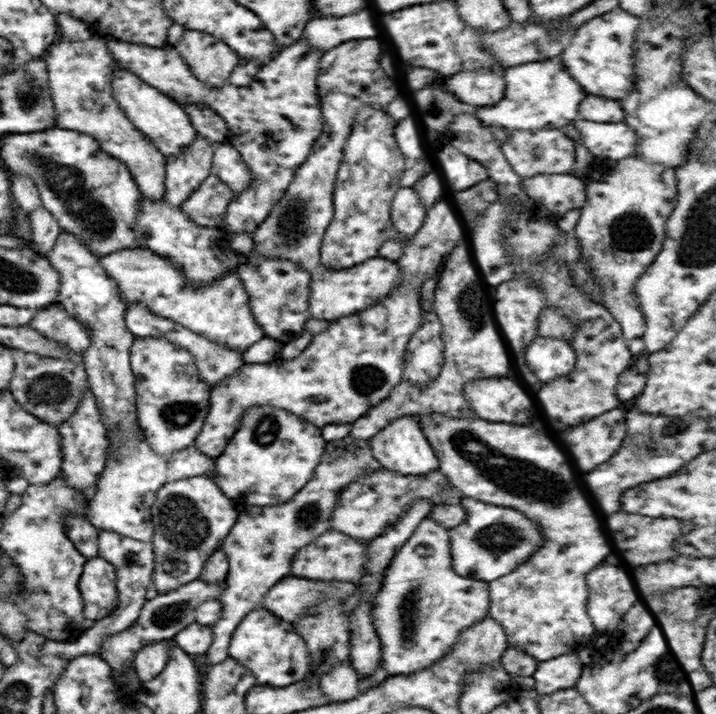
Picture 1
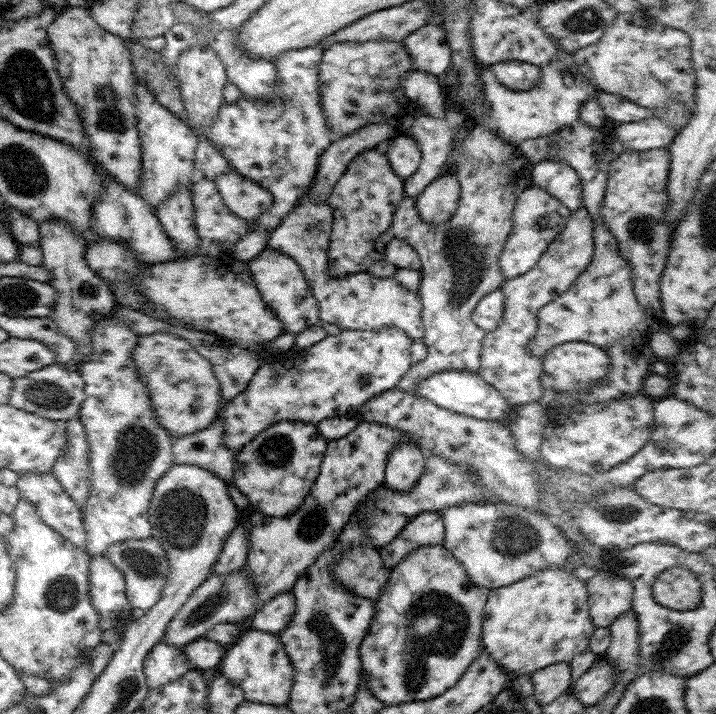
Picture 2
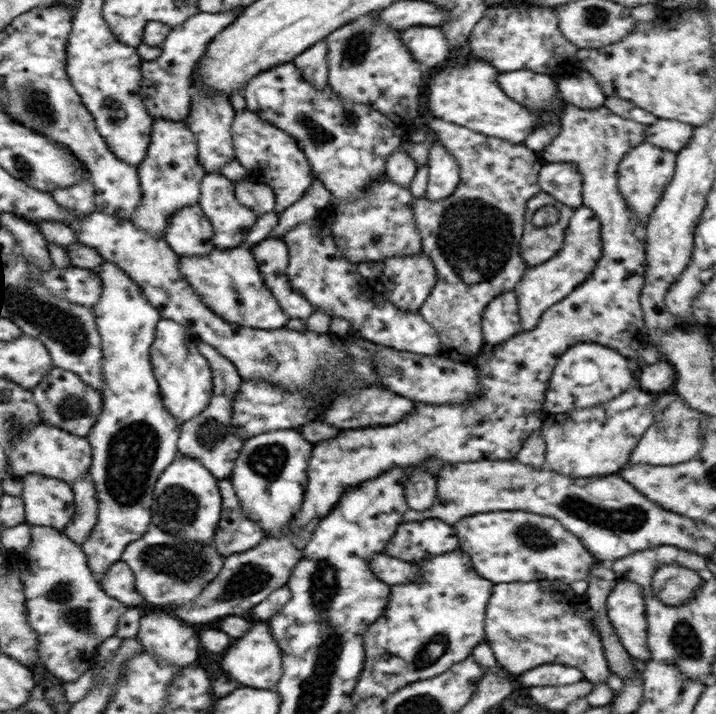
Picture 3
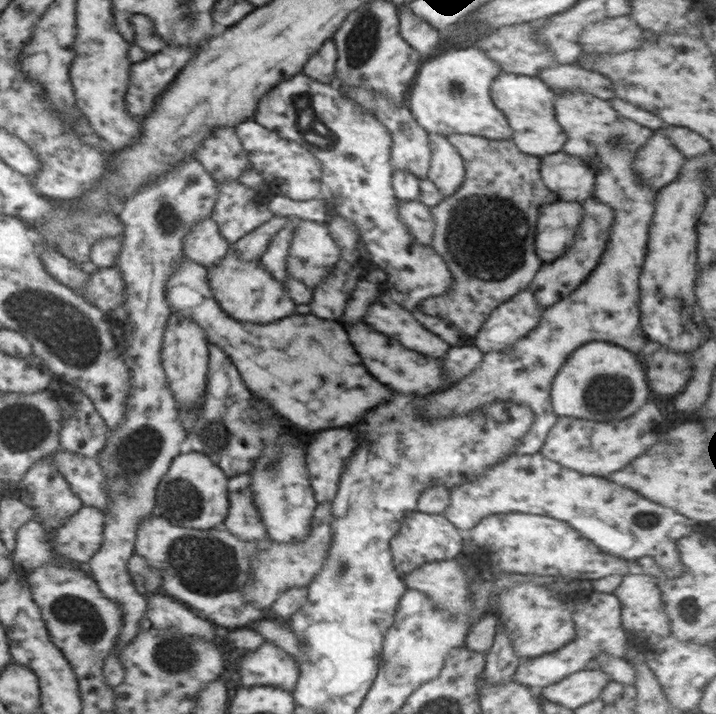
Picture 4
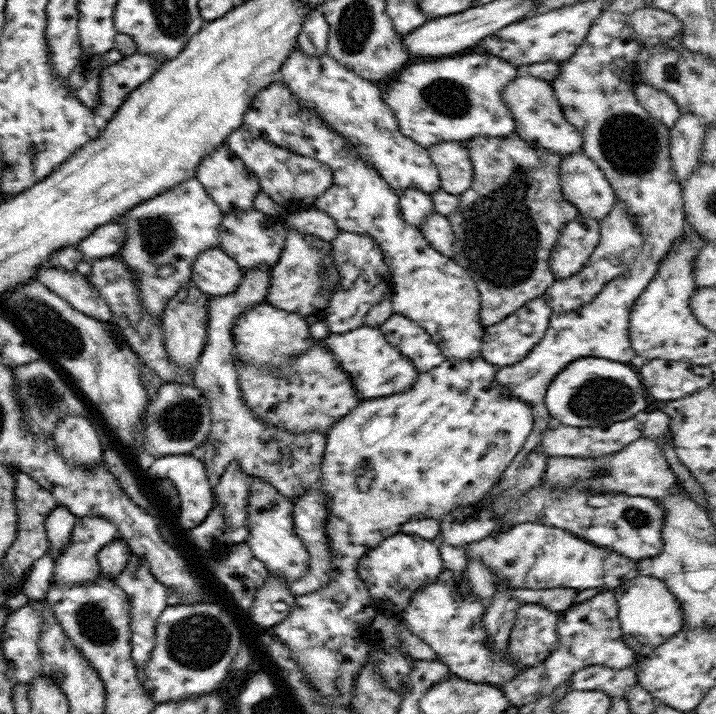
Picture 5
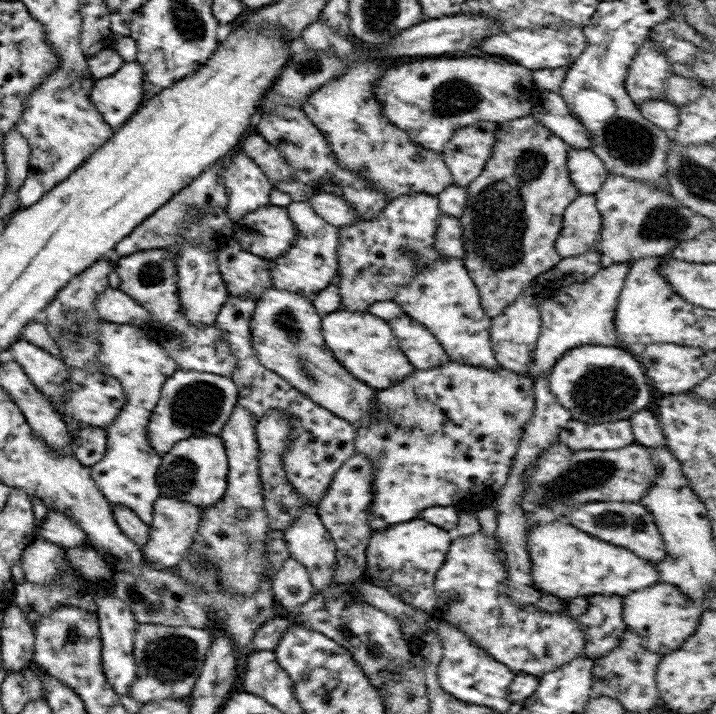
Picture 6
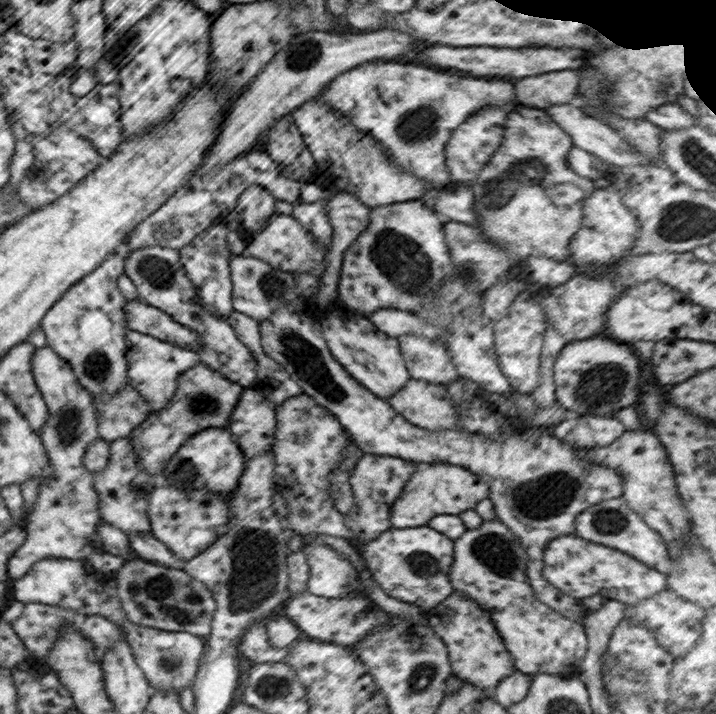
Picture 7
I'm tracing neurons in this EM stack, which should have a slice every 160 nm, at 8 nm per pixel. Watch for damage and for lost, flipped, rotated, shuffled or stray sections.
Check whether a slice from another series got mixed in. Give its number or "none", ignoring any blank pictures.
none

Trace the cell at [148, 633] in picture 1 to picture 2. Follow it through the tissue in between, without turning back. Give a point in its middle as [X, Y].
[231, 598]

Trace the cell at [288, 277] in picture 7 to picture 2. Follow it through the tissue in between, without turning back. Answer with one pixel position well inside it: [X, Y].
[176, 213]

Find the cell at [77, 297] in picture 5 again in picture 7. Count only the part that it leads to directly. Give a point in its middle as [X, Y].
[141, 317]

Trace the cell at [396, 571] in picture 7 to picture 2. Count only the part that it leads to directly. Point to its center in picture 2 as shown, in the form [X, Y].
[431, 529]

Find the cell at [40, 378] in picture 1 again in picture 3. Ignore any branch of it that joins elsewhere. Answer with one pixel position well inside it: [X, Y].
[64, 401]

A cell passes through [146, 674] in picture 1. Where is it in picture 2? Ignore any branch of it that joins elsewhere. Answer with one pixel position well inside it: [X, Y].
[165, 663]

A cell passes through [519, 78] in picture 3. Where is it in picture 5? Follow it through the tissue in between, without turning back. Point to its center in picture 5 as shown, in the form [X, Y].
[539, 117]

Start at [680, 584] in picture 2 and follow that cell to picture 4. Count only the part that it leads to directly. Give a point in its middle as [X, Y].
[619, 520]

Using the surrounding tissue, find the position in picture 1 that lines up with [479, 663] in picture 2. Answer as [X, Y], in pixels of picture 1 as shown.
[488, 645]

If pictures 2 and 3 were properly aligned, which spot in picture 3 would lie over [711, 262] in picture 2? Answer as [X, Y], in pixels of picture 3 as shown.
[713, 262]

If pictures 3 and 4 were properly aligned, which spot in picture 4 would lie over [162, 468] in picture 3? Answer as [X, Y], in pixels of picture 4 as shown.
[163, 472]

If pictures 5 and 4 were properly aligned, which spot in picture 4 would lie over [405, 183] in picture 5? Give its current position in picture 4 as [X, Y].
[405, 178]

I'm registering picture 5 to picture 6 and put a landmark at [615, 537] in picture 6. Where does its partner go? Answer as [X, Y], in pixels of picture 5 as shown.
[610, 535]

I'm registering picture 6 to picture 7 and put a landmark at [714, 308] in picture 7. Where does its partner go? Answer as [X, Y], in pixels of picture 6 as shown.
[701, 314]

